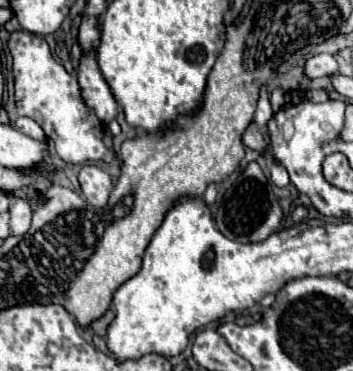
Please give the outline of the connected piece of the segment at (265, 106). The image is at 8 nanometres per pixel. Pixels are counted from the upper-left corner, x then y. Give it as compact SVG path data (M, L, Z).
M263 89L263 91L261 91L261 99L259 99L259 103L257 103L257 111L255 111L255 123L263 129L269 119L271 119L271 103L269 103L267 91Z

